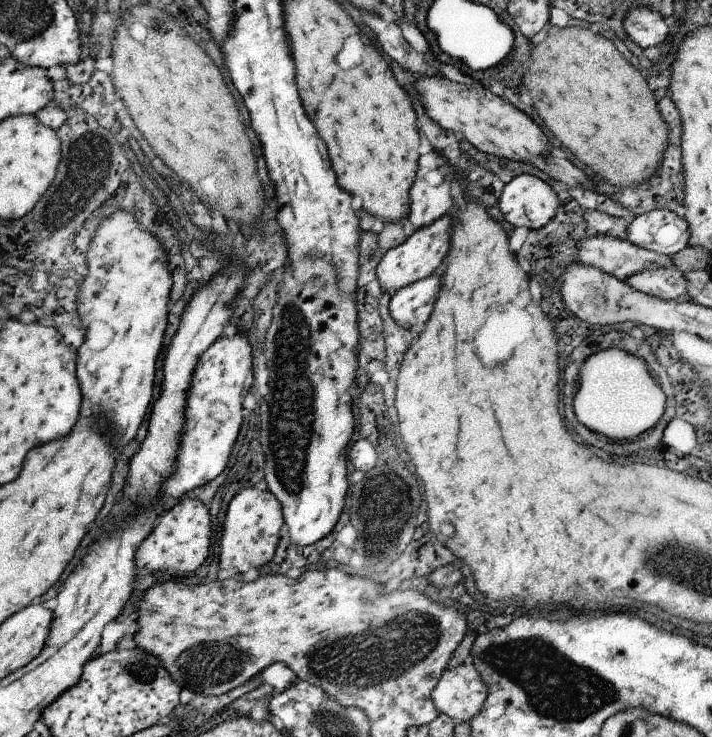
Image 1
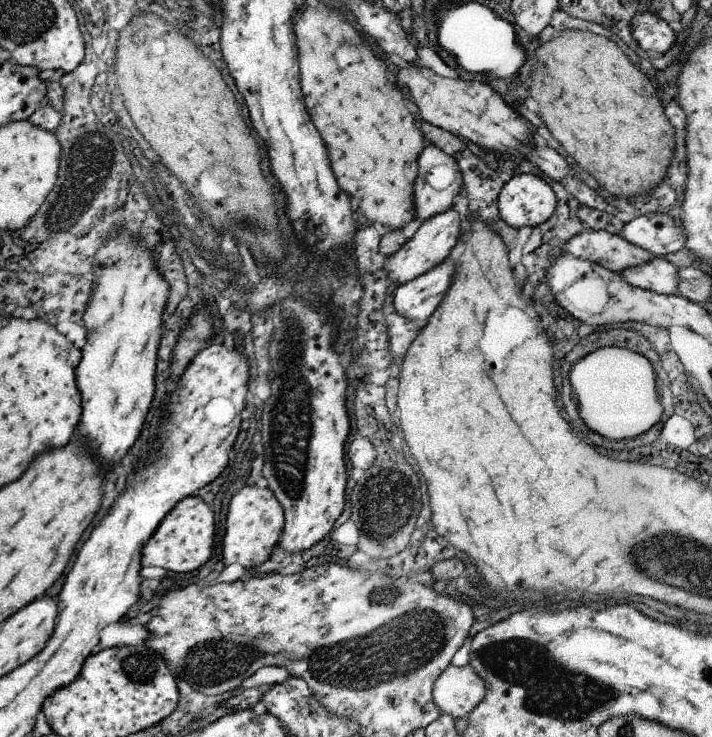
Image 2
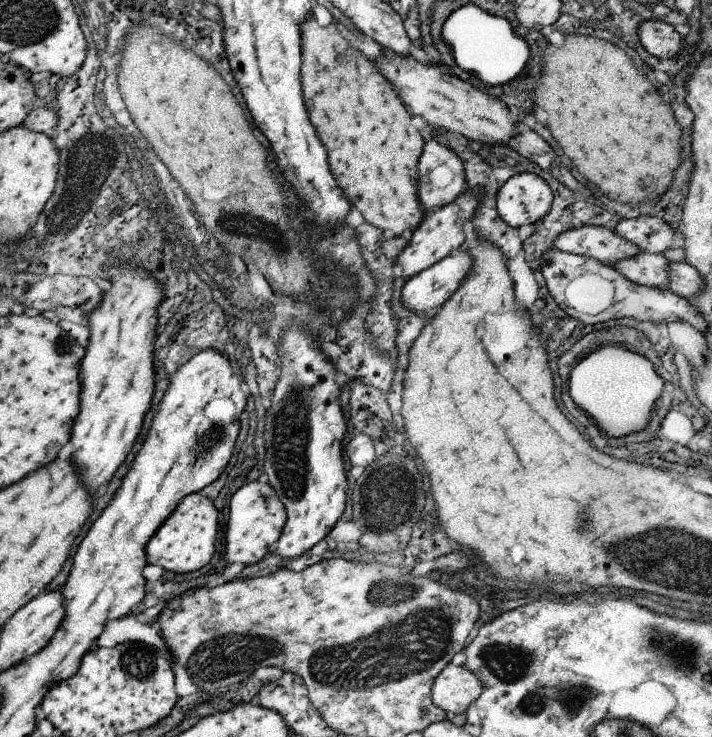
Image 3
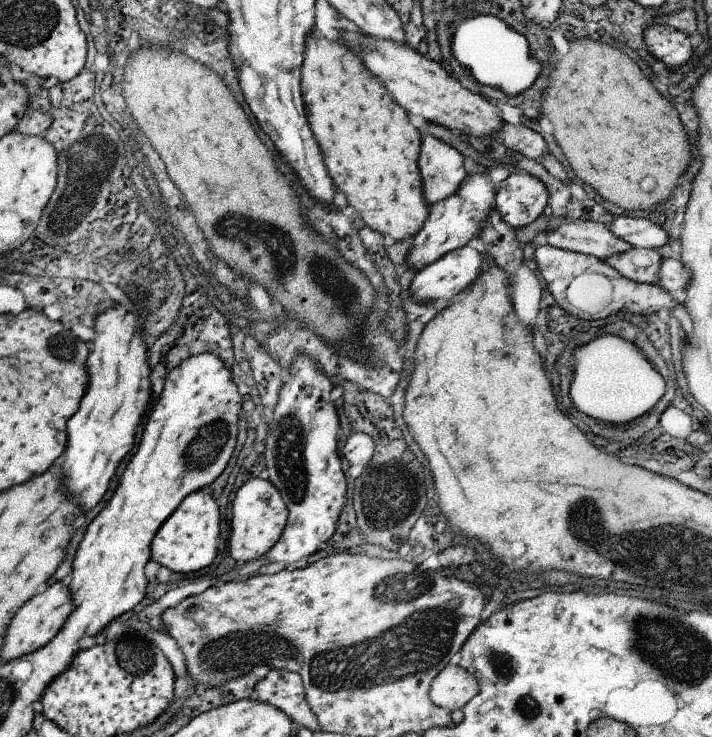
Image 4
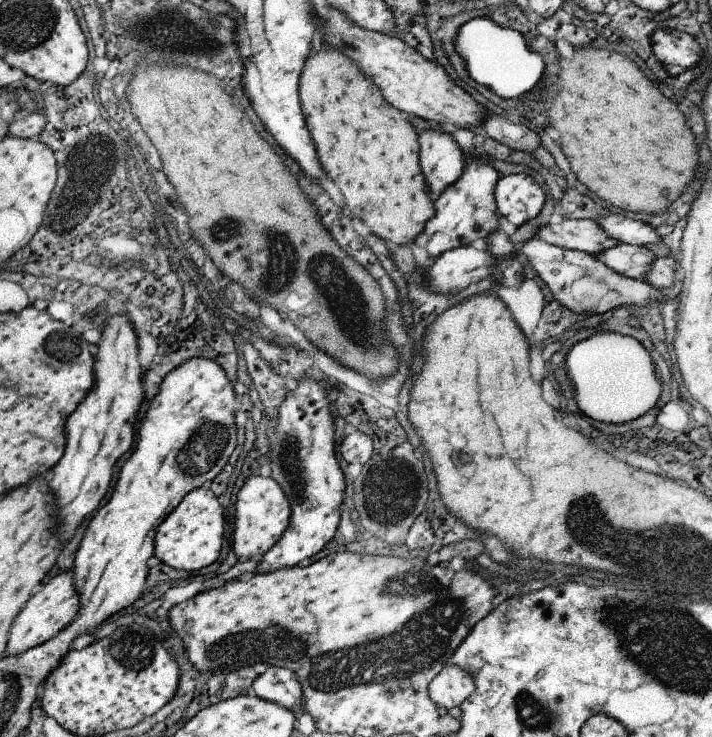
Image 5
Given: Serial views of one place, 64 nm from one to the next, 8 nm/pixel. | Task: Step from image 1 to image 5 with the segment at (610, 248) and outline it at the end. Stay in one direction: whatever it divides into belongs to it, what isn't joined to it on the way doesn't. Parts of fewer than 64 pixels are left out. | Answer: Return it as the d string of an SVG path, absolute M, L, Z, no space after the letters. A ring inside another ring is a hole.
M555 216L547 226L541 226L535 238L551 246L583 252L589 256L619 244L609 238L593 220L565 220L561 216Z

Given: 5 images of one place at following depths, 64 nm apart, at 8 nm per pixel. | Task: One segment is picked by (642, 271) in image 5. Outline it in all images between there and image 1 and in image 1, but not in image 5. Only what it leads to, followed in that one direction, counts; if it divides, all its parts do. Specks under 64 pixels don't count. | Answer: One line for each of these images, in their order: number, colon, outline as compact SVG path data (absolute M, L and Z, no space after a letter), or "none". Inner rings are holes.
1: M675 266L643 270L633 276L627 276L629 288L661 298L661 300L687 300L685 278Z
2: M651 258L645 264L625 268L623 272L619 272L619 276L627 284L641 290L651 290L655 294L665 294L665 296L677 294L677 284L679 284L677 268L665 262L663 258Z
3: M639 252L635 258L627 258L613 264L613 268L637 286L667 290L669 262L663 258L663 254Z
4: M631 248L625 254L607 258L605 262L613 270L617 270L621 276L625 276L637 284L655 286L659 282L659 268L663 264L663 258L657 254L657 250Z

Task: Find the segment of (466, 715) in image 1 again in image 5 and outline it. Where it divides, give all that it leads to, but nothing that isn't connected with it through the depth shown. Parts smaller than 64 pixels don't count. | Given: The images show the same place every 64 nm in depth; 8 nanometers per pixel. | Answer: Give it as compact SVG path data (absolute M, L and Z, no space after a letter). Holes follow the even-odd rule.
M445 666L445 670L441 670L429 684L429 698L449 712L459 708L475 690L475 680L469 672L459 666Z

